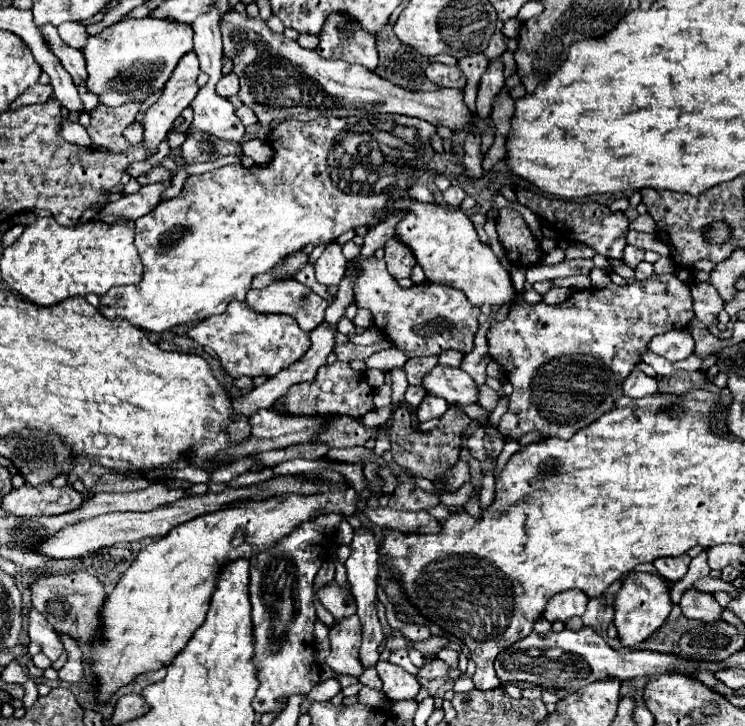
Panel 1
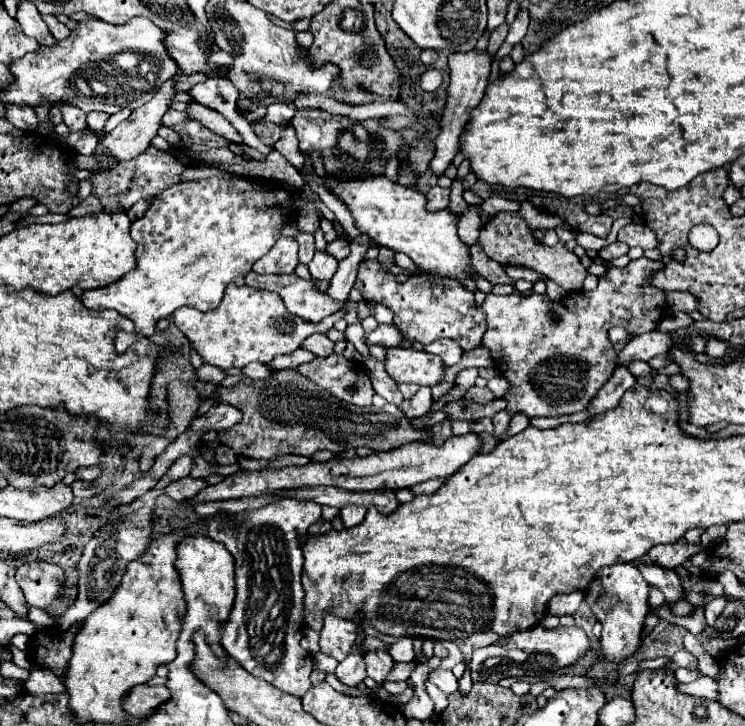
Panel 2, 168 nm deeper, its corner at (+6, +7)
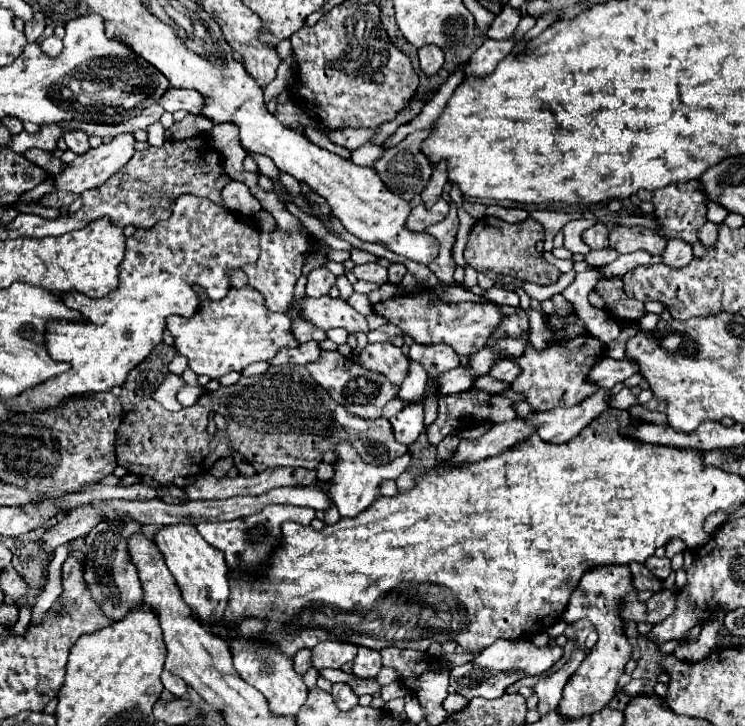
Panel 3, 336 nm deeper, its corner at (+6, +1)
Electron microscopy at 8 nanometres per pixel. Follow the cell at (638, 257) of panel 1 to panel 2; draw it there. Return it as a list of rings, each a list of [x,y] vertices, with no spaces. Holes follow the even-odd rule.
[[[614,241],[614,243],[610,243],[606,249],[600,249],[598,255],[600,255],[604,261],[612,261],[612,259],[616,259],[616,257],[620,257],[620,255],[626,255],[628,249],[630,249],[630,247],[622,245],[620,241]]]

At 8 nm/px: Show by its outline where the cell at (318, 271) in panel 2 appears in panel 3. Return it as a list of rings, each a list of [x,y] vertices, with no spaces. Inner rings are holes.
[[[320,267],[320,269],[314,269],[310,275],[308,275],[308,283],[306,283],[306,297],[322,297],[322,295],[328,295],[330,287],[336,283],[336,277],[326,269],[326,267]]]

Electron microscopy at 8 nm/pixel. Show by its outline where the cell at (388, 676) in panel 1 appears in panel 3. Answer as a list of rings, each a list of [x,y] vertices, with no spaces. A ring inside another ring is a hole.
[[[358,647],[358,653],[352,661],[352,673],[356,677],[376,677],[376,673],[380,671],[382,663],[380,663],[380,653],[366,649],[366,647]]]

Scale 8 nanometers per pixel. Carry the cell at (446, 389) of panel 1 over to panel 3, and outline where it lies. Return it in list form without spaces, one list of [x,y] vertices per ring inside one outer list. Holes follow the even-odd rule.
[[[368,343],[358,353],[358,363],[364,369],[386,375],[392,383],[402,383],[406,377],[408,357],[404,357],[402,351],[390,343]]]

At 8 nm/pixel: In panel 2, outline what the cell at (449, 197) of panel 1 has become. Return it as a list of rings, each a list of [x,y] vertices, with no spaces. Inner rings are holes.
[[[432,187],[428,193],[428,209],[430,211],[442,211],[450,205],[450,189],[444,189],[444,187]]]

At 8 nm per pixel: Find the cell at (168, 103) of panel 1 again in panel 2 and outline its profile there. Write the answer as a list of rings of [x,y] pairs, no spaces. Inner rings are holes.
[[[174,75],[172,79],[168,79],[168,81],[164,81],[162,87],[158,89],[158,93],[156,93],[148,103],[144,103],[142,107],[134,109],[132,115],[130,115],[126,121],[122,121],[116,129],[112,129],[112,131],[100,141],[96,153],[98,153],[98,155],[100,155],[100,153],[110,153],[110,155],[112,155],[114,159],[118,159],[118,161],[126,161],[126,159],[134,159],[134,157],[142,155],[142,153],[150,147],[150,141],[156,137],[156,131],[158,131],[158,127],[160,127],[160,123],[162,123],[162,115],[170,109],[172,101],[174,101],[174,95],[176,95],[176,75]]]

